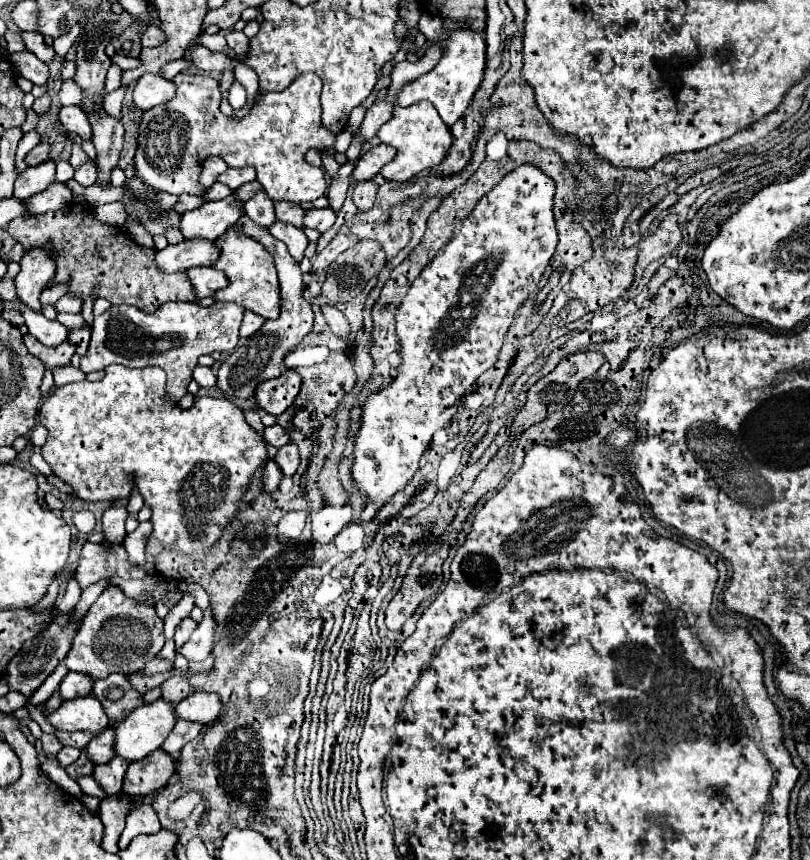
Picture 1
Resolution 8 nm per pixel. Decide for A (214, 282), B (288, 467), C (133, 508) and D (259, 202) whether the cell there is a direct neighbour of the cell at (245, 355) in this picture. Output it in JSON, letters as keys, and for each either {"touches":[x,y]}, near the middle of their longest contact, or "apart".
{"A":"apart","B":"apart","C":"apart","D":{"touches":[255,222]}}

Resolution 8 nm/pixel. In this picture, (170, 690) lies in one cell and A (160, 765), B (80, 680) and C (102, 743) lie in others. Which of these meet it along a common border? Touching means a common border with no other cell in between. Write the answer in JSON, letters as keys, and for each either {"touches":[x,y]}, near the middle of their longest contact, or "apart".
{"A":"apart","B":"apart","C":"apart"}

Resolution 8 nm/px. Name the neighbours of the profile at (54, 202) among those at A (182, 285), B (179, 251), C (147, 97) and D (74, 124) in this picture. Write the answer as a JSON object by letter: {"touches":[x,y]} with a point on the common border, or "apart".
{"A":{"touches":[50,210]},"B":"apart","C":"apart","D":"apart"}

